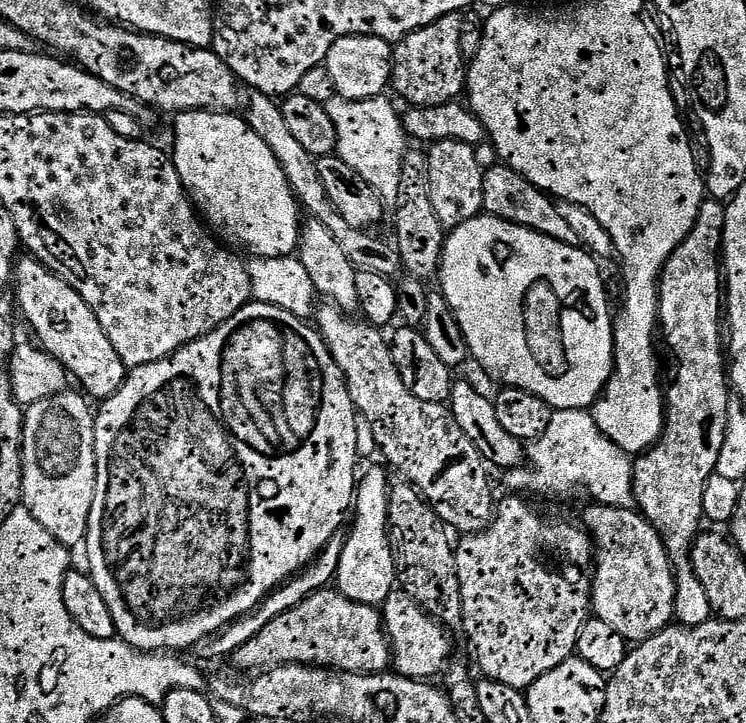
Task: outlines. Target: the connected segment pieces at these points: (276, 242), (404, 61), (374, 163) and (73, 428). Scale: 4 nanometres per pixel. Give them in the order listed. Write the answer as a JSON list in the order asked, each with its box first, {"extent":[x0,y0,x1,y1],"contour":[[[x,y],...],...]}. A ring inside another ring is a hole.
[{"extent":[170,112,302,257],"contour":[[[182,112],[175,120],[176,137],[172,140],[170,155],[178,170],[178,178],[190,193],[190,199],[207,227],[229,245],[241,244],[253,257],[291,257],[300,243],[302,209],[296,203],[296,195],[292,193],[286,174],[282,166],[278,166],[278,158],[274,158],[270,146],[266,146],[266,142],[262,142],[262,138],[250,130],[240,114]]]},{"extent":[391,12,468,108],"contour":[[[451,12],[408,36],[404,36],[392,49],[392,83],[391,91],[396,91],[408,104],[417,108],[436,107],[452,101],[459,101],[465,95],[468,82],[466,56],[464,60],[464,16]]]},{"extent":[325,95,408,208],"contour":[[[337,95],[325,108],[338,136],[337,156],[374,187],[385,207],[392,208],[398,198],[403,158],[408,151],[408,137],[401,113],[397,112],[388,99],[389,97],[383,96],[350,100]]]},{"extent":[20,391,96,550],"contour":[[[75,391],[59,392],[24,408],[24,433],[20,447],[23,507],[69,550],[75,550],[79,544],[81,547],[88,539],[90,506],[94,506],[96,489],[94,408],[79,391]]]}]

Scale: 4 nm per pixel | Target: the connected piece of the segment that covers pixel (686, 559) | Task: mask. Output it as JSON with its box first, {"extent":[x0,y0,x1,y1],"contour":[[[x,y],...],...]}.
{"extent":[633,198,730,628],"contour":[[[711,198],[705,199],[703,206],[698,210],[696,224],[690,230],[690,234],[670,254],[670,258],[664,263],[664,271],[660,274],[660,310],[658,313],[658,328],[662,333],[662,344],[668,347],[672,357],[668,360],[668,368],[672,371],[672,385],[667,385],[664,393],[664,428],[660,432],[660,439],[648,449],[647,452],[635,457],[633,470],[633,492],[636,498],[638,511],[653,528],[660,534],[669,556],[672,557],[672,570],[676,574],[676,615],[675,619],[685,628],[702,626],[707,620],[713,619],[710,598],[706,598],[706,589],[692,569],[692,544],[702,531],[705,523],[704,511],[702,510],[702,489],[706,486],[706,478],[716,473],[718,466],[718,454],[722,454],[722,442],[726,442],[726,418],[728,417],[728,401],[730,399],[730,372],[726,367],[726,344],[722,339],[722,249],[724,247],[724,209],[721,201]]]}

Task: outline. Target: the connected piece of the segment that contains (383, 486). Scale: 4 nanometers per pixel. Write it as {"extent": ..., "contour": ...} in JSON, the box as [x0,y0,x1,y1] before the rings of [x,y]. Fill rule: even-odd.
{"extent":[336,468,396,606],"contour":[[[372,468],[368,473],[363,473],[362,479],[359,481],[356,498],[354,501],[354,517],[356,521],[352,524],[352,533],[348,536],[348,541],[344,544],[344,549],[340,552],[340,565],[336,568],[336,580],[339,591],[345,596],[349,596],[351,600],[357,600],[363,604],[371,604],[373,606],[383,605],[384,599],[394,591],[396,584],[396,567],[394,566],[394,558],[392,557],[392,547],[388,541],[388,489],[390,487],[390,479],[380,468]]]}

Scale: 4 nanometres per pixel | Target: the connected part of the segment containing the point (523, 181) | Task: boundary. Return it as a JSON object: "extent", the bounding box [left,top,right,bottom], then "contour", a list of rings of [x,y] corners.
{"extent":[482,162,581,247],"contour":[[[503,162],[496,163],[493,168],[484,169],[482,202],[487,215],[529,228],[538,234],[554,238],[566,246],[581,247],[578,234],[574,234],[574,230],[570,230],[570,226],[562,218],[562,214],[558,214],[557,201],[542,190],[538,190],[525,176],[518,174]]]}

